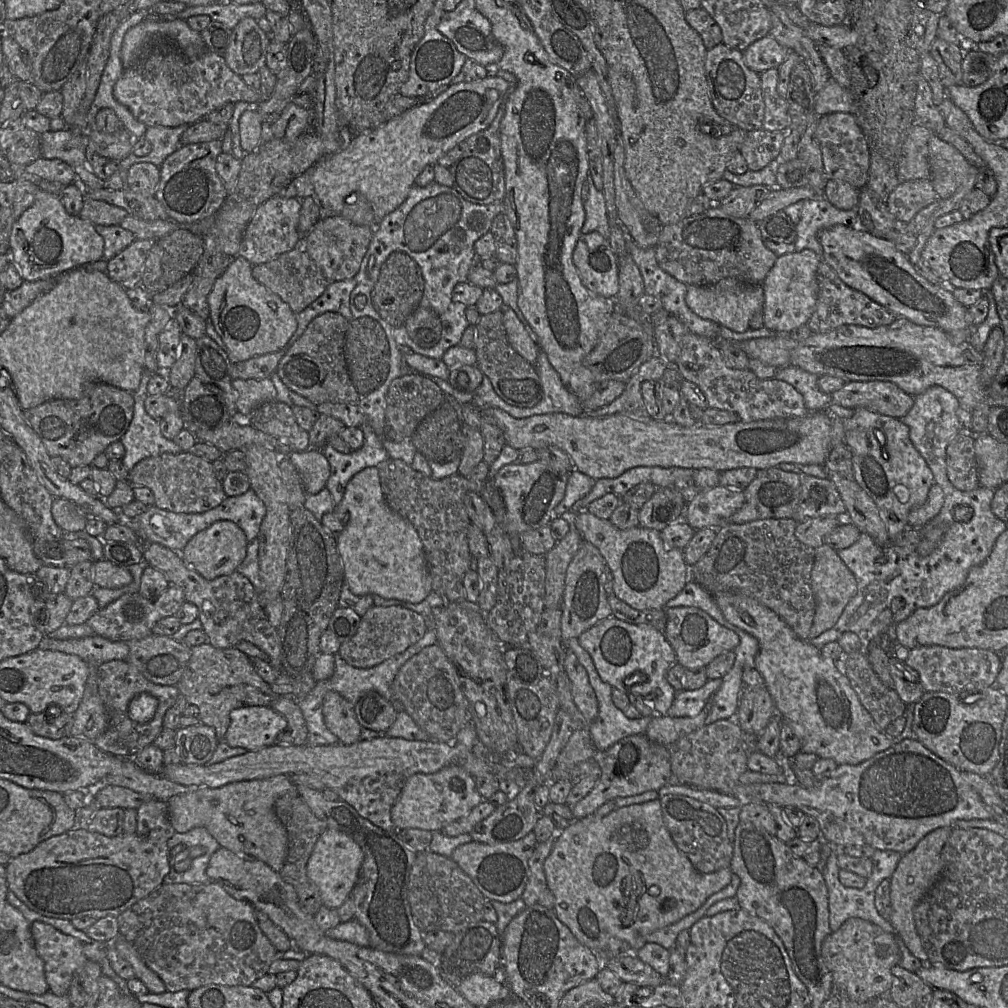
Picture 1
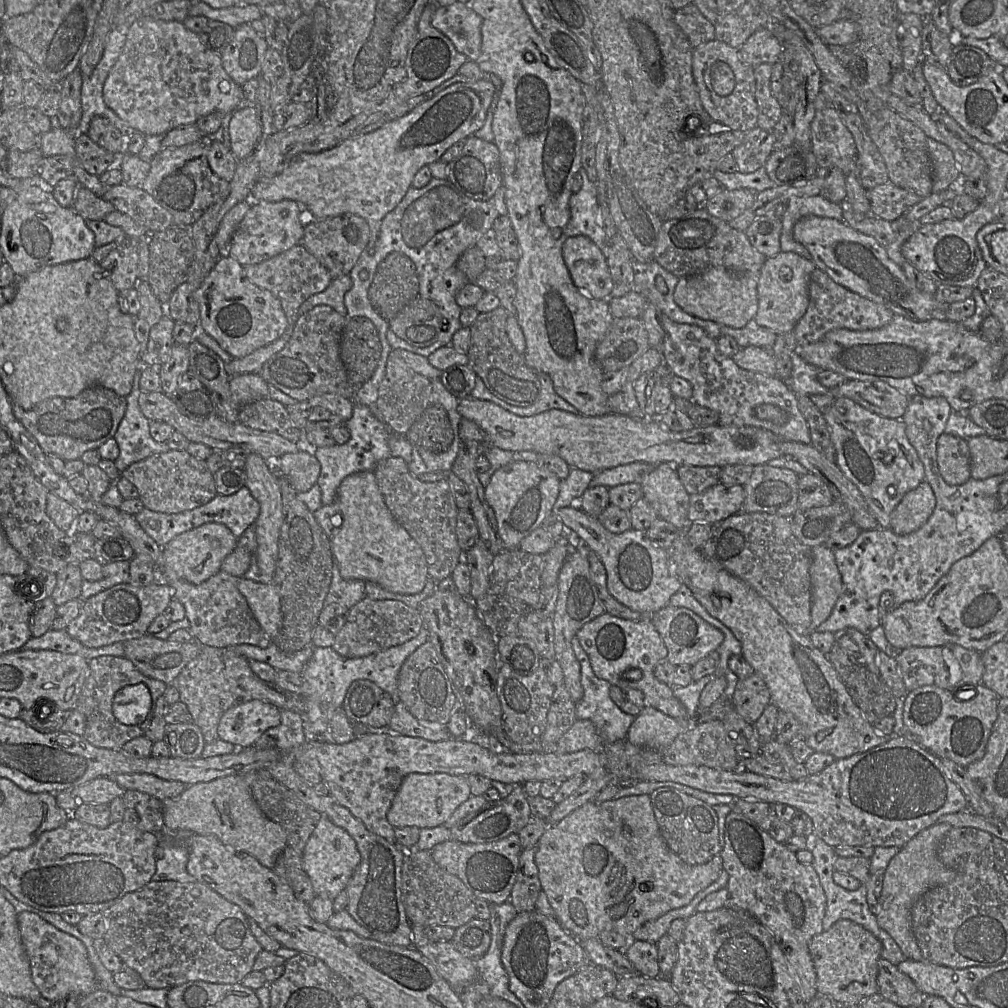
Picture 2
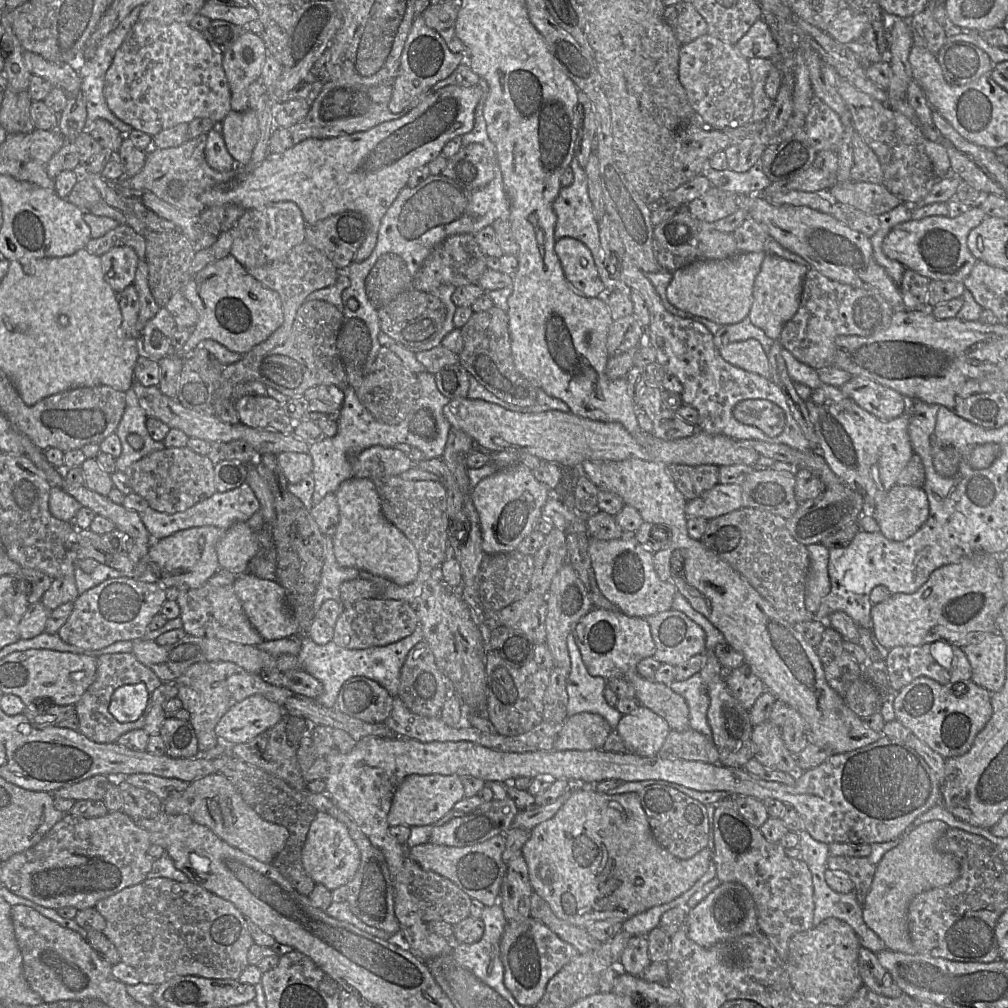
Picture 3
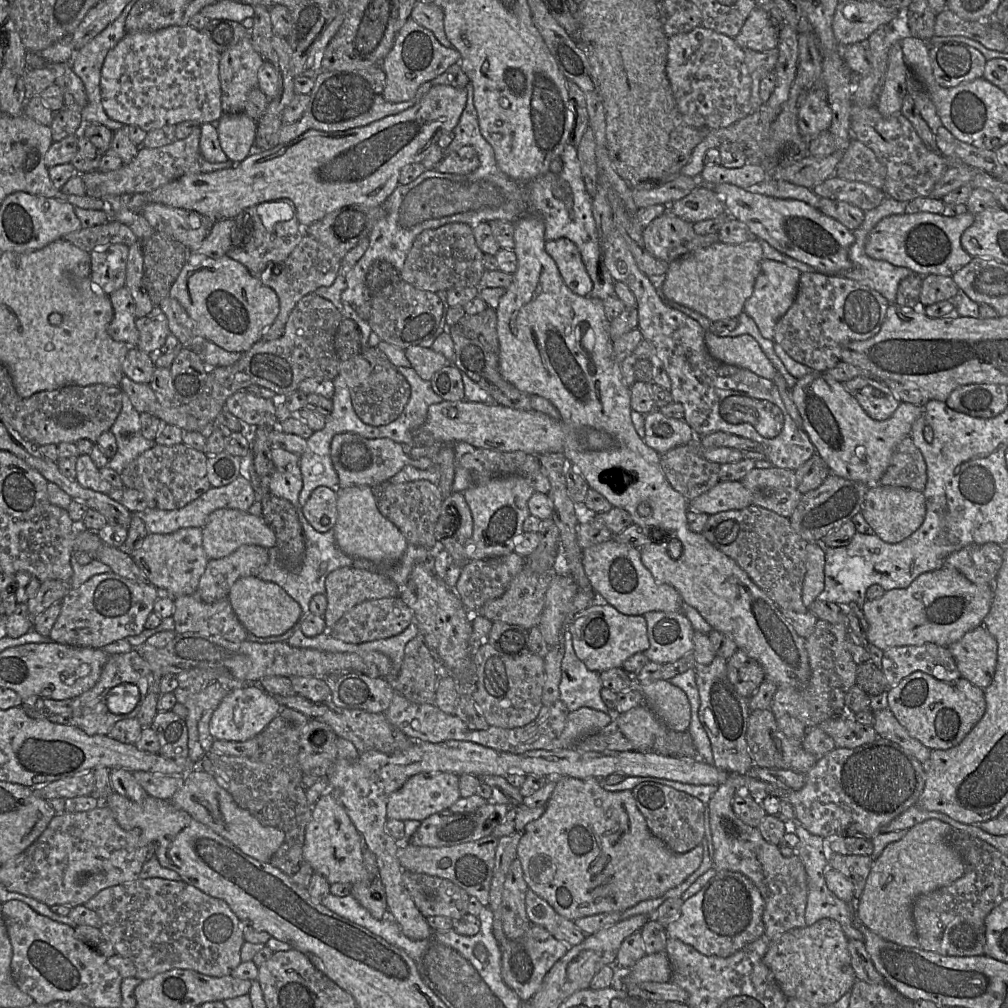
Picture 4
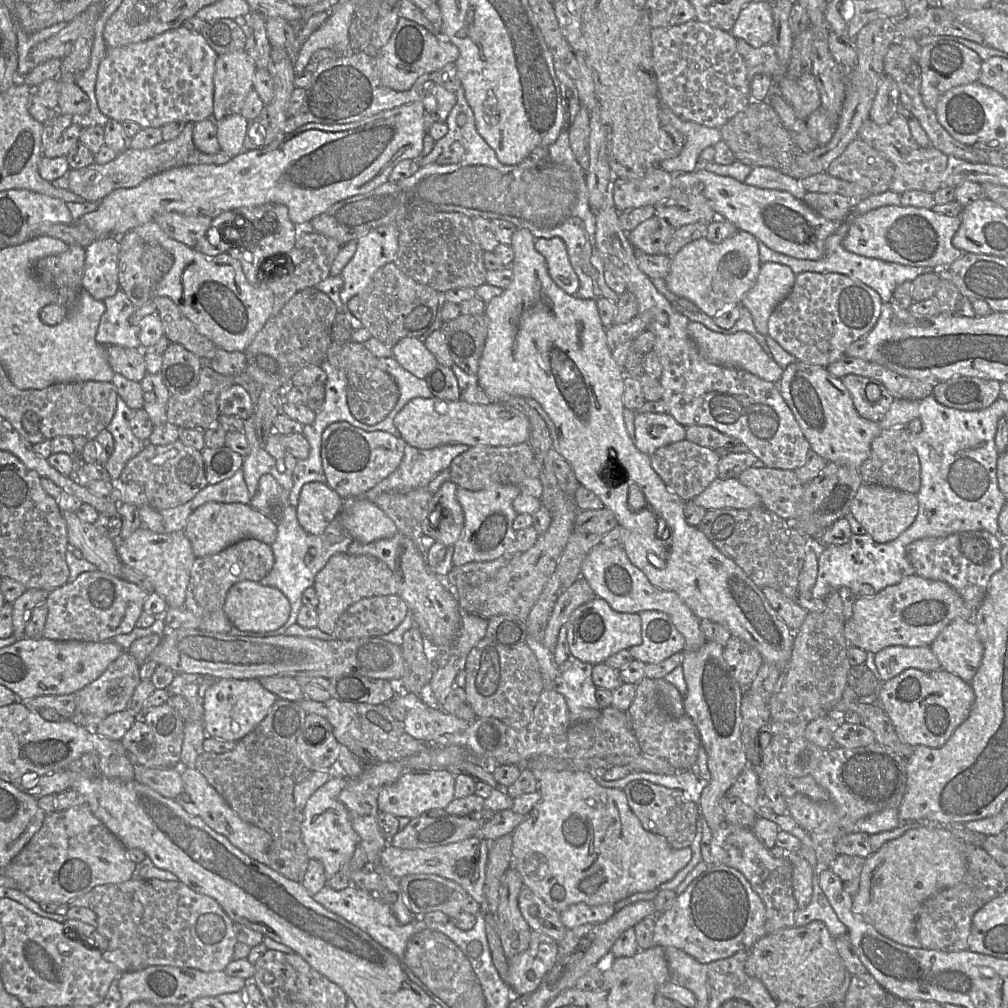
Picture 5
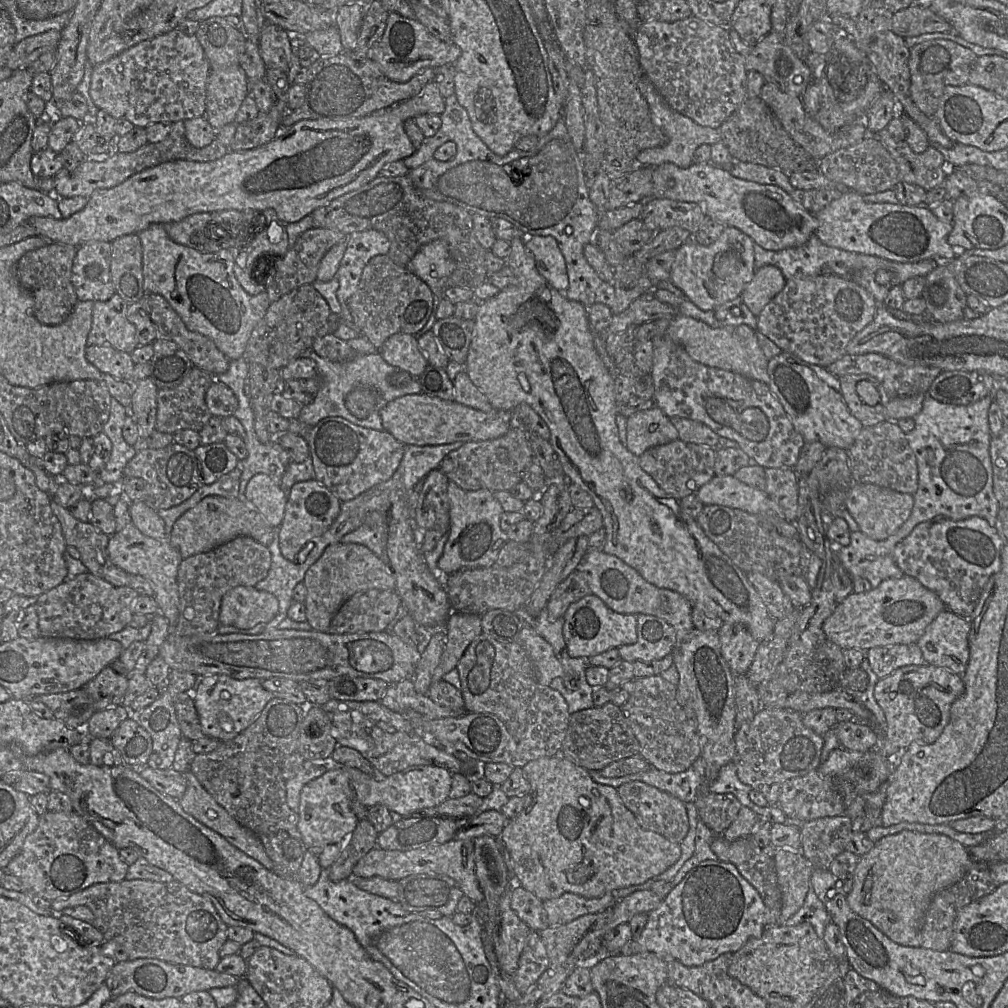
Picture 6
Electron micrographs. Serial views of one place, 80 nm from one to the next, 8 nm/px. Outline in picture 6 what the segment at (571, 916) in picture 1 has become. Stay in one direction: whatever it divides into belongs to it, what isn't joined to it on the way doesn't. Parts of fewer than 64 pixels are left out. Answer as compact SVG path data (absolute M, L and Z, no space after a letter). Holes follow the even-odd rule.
M562 753L541 757L522 767L530 783L526 807L504 826L497 836L508 852L515 883L545 901L566 892L585 898L600 898L608 892L643 884L662 874L681 856L680 844L643 829L622 802L617 789L595 782L588 770Z

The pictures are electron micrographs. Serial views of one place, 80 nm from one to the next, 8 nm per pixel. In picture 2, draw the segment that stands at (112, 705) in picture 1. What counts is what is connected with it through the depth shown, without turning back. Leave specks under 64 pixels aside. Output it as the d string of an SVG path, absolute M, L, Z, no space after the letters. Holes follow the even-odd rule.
M100 656L89 661L89 675L83 686L83 690L76 707L85 716L86 725L84 738L92 745L99 748L122 750L122 747L130 740L145 735L152 718L157 699L164 695L167 685L162 681L150 678L142 674L126 657ZM145 684L151 693L152 707L147 718L137 725L125 725L120 723L113 715L112 703L116 693L126 686Z

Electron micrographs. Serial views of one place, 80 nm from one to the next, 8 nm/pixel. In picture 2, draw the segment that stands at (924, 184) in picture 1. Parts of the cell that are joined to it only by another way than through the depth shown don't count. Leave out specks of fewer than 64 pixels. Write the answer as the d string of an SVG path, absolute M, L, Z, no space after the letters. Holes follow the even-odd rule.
M891 182L877 185L867 191L873 216L892 222L922 200L914 192L900 188Z

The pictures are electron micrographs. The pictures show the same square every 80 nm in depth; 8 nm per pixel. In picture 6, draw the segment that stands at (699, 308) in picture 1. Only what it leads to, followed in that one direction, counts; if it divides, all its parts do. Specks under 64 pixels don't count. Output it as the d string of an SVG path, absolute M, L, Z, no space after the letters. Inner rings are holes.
M725 226L720 237L708 246L689 240L675 254L670 281L703 311L715 310L720 305L742 294L753 279L754 241L737 228Z

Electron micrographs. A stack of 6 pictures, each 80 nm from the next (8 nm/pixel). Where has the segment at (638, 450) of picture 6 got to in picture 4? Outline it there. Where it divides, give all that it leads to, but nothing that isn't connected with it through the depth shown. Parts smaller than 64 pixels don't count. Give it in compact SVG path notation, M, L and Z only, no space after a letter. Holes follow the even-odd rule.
M658 410L645 415L645 435L642 439L660 455L688 444L695 437L693 429L683 419L667 417Z

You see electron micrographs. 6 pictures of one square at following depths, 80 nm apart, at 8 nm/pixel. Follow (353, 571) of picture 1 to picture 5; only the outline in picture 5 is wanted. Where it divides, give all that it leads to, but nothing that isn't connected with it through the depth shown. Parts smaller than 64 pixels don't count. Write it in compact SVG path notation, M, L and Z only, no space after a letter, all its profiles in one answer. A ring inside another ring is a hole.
M364 496L344 499L339 516L347 533L362 543L392 538L398 533L394 522Z

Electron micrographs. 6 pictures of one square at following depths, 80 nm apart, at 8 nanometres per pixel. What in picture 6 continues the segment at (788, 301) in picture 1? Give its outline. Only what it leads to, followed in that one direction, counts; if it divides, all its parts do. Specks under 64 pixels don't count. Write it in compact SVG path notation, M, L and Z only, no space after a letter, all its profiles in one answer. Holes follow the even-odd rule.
M765 265L756 270L753 279L743 290L742 301L757 317L764 307L784 288L786 282L779 268Z

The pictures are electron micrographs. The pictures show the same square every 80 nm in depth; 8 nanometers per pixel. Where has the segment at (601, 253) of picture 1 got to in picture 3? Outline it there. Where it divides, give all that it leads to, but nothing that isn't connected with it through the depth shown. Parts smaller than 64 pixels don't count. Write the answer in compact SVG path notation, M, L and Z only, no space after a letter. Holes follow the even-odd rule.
M570 237L555 241L554 251L559 258L570 286L586 297L602 297L605 286L599 277L591 251L585 244Z

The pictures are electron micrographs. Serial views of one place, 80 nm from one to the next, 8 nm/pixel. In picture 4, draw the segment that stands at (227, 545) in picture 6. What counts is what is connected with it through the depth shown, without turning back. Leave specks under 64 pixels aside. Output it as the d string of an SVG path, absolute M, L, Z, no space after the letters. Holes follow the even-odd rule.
M242 545L226 557L209 559L195 594L205 603L226 598L238 579L258 577L268 559L268 549L258 545Z

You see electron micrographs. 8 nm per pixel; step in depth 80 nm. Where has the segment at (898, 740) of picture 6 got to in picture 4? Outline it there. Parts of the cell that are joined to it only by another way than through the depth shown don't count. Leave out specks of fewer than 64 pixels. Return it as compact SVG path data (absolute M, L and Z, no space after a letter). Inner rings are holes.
M913 672L886 691L888 708L909 735L930 750L947 750L958 745L986 709L984 690L960 677L940 681L923 672Z

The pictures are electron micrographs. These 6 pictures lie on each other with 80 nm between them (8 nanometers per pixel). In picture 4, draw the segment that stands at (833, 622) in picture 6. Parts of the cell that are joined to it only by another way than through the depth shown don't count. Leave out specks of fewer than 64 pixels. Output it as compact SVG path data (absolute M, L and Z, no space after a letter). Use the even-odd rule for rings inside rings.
M942 567L919 575L907 588L885 591L880 598L865 601L860 609L868 623L868 642L882 651L892 647L921 646L926 643L948 647L968 631L982 626L990 610L992 598L992 586L973 584L955 569Z

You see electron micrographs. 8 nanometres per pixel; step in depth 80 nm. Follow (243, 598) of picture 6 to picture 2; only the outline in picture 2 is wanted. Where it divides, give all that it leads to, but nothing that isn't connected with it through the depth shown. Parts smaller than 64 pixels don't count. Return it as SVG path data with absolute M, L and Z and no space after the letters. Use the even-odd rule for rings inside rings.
M240 578L238 589L262 629L271 641L275 639L282 627L281 601L276 587L271 583Z

